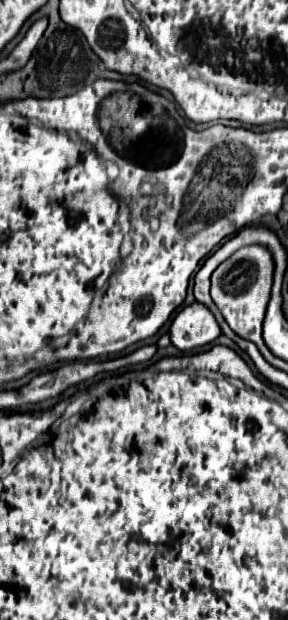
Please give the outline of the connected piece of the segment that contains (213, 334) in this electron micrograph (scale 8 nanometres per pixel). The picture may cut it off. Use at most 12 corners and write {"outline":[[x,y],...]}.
{"outline":[[193,302],[175,316],[173,346],[187,352],[213,342],[221,328]]}

